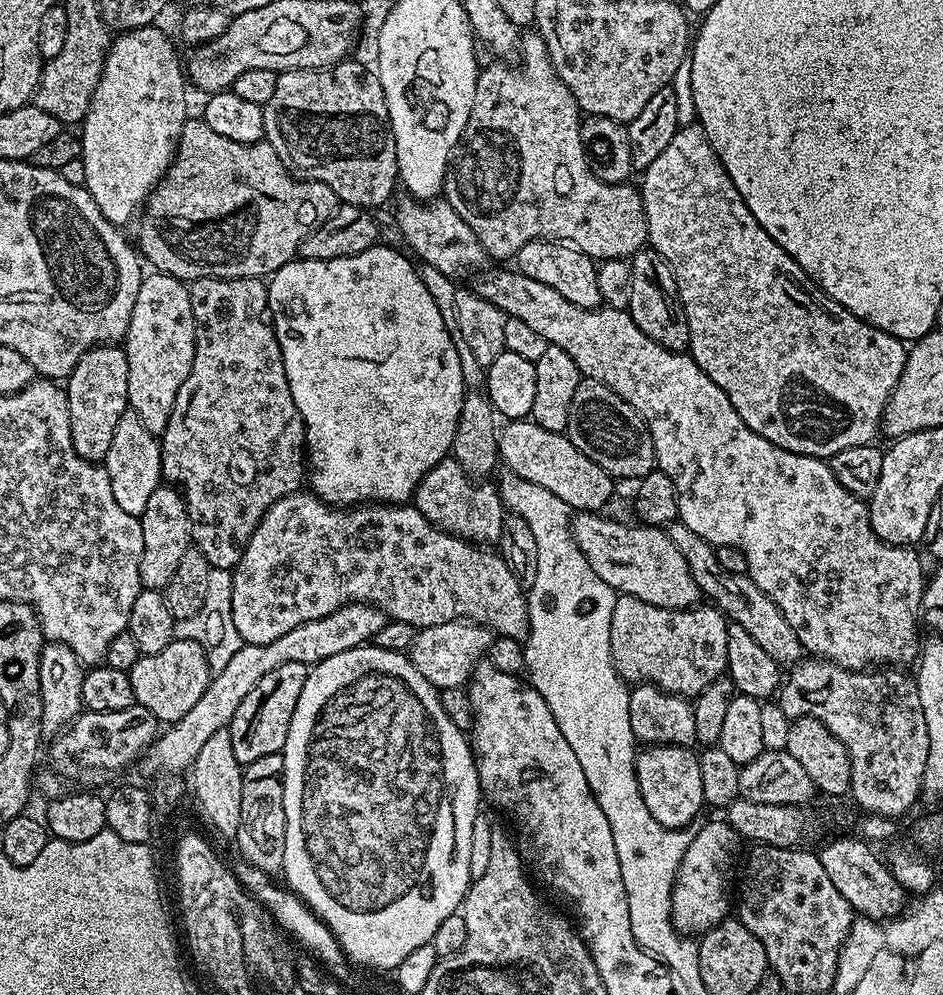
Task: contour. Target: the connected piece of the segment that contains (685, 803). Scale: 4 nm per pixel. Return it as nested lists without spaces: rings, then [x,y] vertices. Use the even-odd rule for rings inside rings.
[[[673,744],[641,747],[636,754],[636,777],[642,802],[646,802],[646,810],[650,810],[654,822],[662,822],[662,826],[687,829],[688,823],[700,811],[705,811],[700,758],[692,748]]]

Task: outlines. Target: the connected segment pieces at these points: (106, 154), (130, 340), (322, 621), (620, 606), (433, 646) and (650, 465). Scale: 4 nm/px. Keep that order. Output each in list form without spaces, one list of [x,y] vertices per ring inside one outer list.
[[[156,27],[135,28],[132,32],[119,33],[113,39],[112,45],[108,47],[108,56],[104,59],[100,81],[94,90],[94,98],[90,98],[88,113],[84,115],[78,132],[80,159],[86,166],[83,187],[88,189],[104,217],[117,226],[130,223],[132,215],[134,220],[157,184],[167,175],[176,154],[176,143],[180,141],[184,124],[190,118],[189,89],[186,87],[186,72],[181,57],[180,60],[176,57],[176,48],[171,38]]]
[[[152,270],[141,279],[138,286],[138,298],[134,298],[134,314],[130,314],[130,326],[124,335],[122,347],[128,363],[128,406],[131,412],[138,414],[142,426],[150,430],[154,437],[161,437],[170,422],[170,410],[174,410],[174,398],[182,390],[182,382],[190,374],[196,349],[196,319],[188,293],[189,285],[177,276],[166,274],[163,270]]]
[[[347,604],[334,614],[326,614],[326,618],[318,618],[314,622],[302,622],[302,626],[294,626],[294,630],[282,634],[282,638],[274,638],[269,644],[241,643],[238,654],[226,662],[226,666],[209,679],[206,690],[194,706],[181,720],[165,727],[156,739],[148,745],[143,753],[144,768],[148,772],[184,772],[192,767],[194,758],[202,750],[202,745],[207,742],[218,730],[228,727],[234,718],[234,710],[242,706],[242,698],[270,674],[278,666],[286,662],[302,662],[306,666],[321,664],[326,658],[334,654],[351,652],[353,648],[367,645],[382,630],[386,622],[384,611],[375,608],[373,604]]]
[[[617,595],[614,602],[614,614],[610,618],[610,654],[612,664],[621,680],[629,685],[654,684],[663,692],[672,692],[675,696],[695,698],[710,682],[725,675],[726,638],[729,619],[715,606],[695,606],[691,608],[663,608],[640,601],[638,597]]]
[[[451,620],[419,629],[412,639],[410,659],[418,674],[422,674],[422,678],[426,678],[426,682],[430,682],[433,688],[464,688],[473,668],[487,653],[493,639],[492,629],[475,620]]]
[[[582,378],[578,382],[578,390],[574,390],[574,399],[570,402],[566,435],[578,450],[582,450],[582,454],[586,454],[586,458],[598,462],[598,466],[617,481],[636,482],[656,468],[654,442],[644,419],[636,413],[634,406],[614,394],[610,386],[597,380]]]

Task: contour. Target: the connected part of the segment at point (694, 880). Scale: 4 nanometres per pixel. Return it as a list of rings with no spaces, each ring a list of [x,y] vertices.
[[[723,819],[712,820],[695,829],[690,846],[672,883],[672,924],[681,934],[703,934],[729,915],[728,887],[733,887],[732,859],[736,856],[738,837]]]

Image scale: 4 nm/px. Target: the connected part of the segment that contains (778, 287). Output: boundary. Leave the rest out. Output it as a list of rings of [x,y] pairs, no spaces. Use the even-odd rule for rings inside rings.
[[[699,123],[680,127],[674,134],[674,138],[670,138],[670,146],[666,146],[666,150],[662,150],[662,154],[658,154],[654,162],[650,162],[641,180],[644,181],[639,181],[638,187],[646,210],[648,244],[672,267],[680,301],[686,314],[686,322],[690,326],[688,347],[691,358],[726,394],[747,428],[754,430],[760,437],[766,438],[779,448],[823,460],[829,459],[834,453],[848,449],[850,446],[873,443],[877,439],[876,432],[878,436],[882,428],[886,402],[894,386],[898,386],[898,378],[902,376],[904,363],[908,361],[908,348],[905,341],[870,326],[865,320],[859,320],[857,316],[850,314],[850,310],[846,310],[841,304],[831,300],[820,289],[820,285],[811,276],[805,274],[802,266],[798,266],[798,262],[794,262],[794,258],[790,258],[790,254],[786,254],[786,250],[782,250],[782,246],[778,246],[778,242],[774,242],[774,238],[770,238],[770,234],[766,234],[766,230],[758,226],[758,218],[750,214],[750,206],[746,206],[742,194],[738,194],[734,182],[730,182],[730,174],[726,174],[718,154],[714,154]]]

